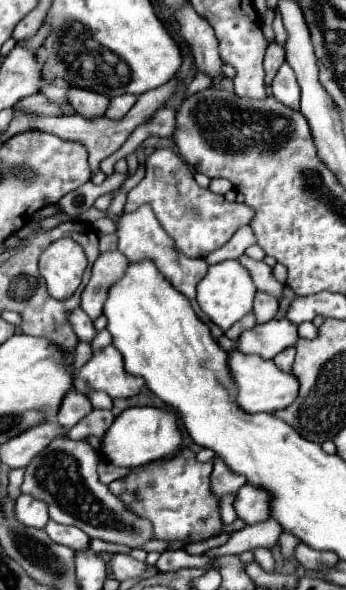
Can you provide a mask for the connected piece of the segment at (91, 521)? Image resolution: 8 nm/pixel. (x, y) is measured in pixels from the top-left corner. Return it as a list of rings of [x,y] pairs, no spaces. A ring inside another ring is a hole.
[[[53,439],[49,447],[35,455],[35,459],[25,467],[21,493],[43,499],[49,505],[49,517],[55,523],[75,525],[91,539],[123,543],[129,549],[139,549],[153,539],[151,523],[147,523],[147,519],[139,519],[133,511],[127,511],[125,503],[117,495],[111,495],[97,475],[97,463],[99,455],[85,439]]]

